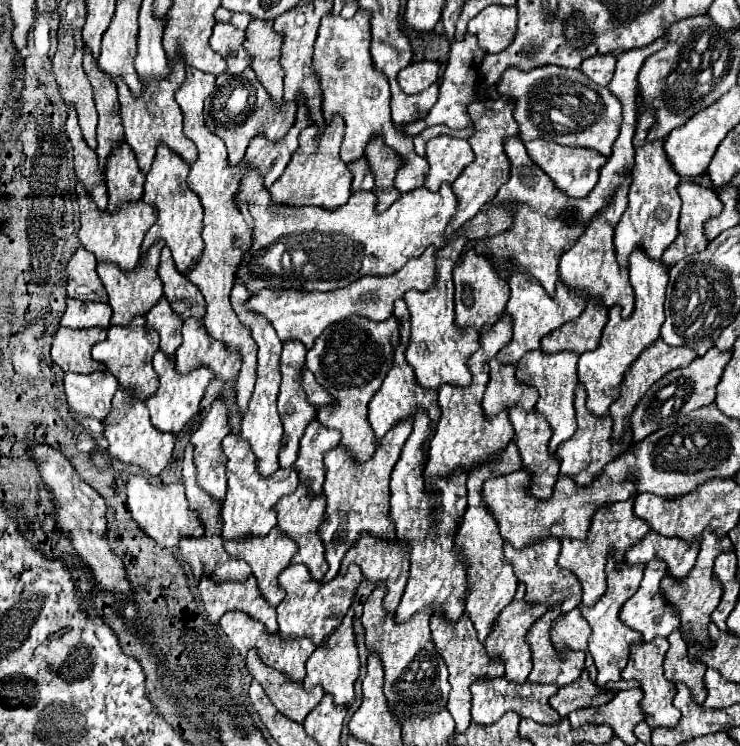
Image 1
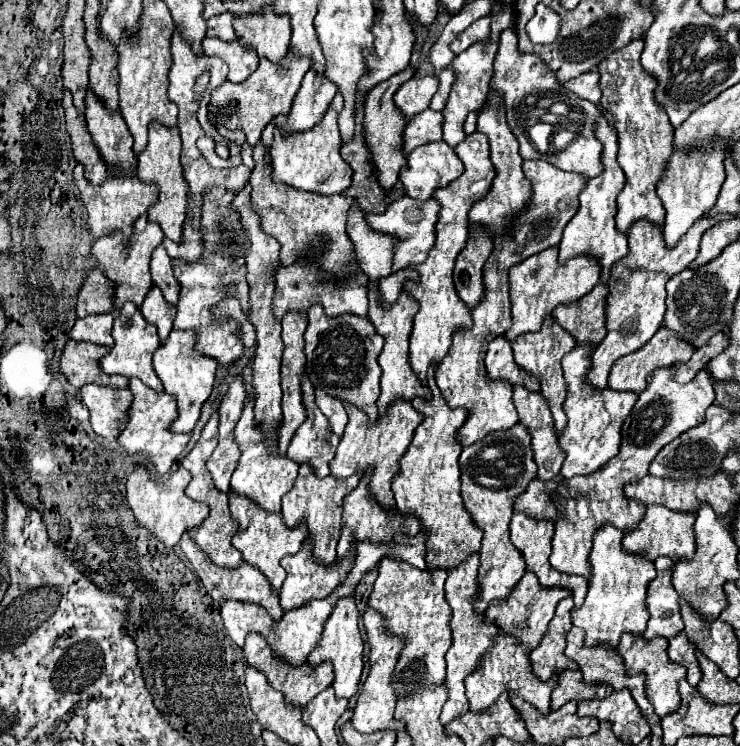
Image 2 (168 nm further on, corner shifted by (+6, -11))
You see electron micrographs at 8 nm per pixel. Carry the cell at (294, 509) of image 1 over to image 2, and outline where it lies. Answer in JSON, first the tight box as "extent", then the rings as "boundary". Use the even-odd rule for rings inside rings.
{"extent":[282,464,360,564],"boundary":[[[304,464],[300,466],[300,474],[294,480],[292,490],[282,500],[284,522],[288,526],[298,526],[298,524],[308,526],[310,538],[314,542],[314,556],[322,564],[332,564],[336,560],[336,544],[338,544],[340,526],[342,526],[342,502],[344,502],[344,496],[358,486],[358,482],[360,482],[358,476],[350,476],[348,480],[336,480],[334,476],[318,478],[316,472],[312,472],[312,468]]]}

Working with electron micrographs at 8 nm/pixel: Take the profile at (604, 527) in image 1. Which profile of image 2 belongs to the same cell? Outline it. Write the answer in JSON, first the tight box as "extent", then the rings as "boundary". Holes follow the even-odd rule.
{"extent":[550,368,714,578],"boundary":[[[660,368],[656,372],[652,372],[648,376],[648,386],[644,392],[640,392],[638,402],[634,404],[630,416],[624,420],[622,426],[622,446],[620,452],[608,462],[604,464],[604,468],[592,472],[592,476],[574,476],[572,480],[564,480],[562,476],[558,476],[558,480],[564,484],[564,488],[568,488],[568,498],[562,496],[552,496],[552,500],[556,500],[556,508],[560,508],[560,512],[564,512],[564,516],[560,516],[560,520],[556,522],[556,532],[552,538],[552,556],[550,556],[550,564],[558,570],[558,572],[566,572],[566,574],[580,574],[590,578],[590,564],[588,564],[588,554],[592,550],[592,536],[594,532],[602,526],[602,524],[612,524],[622,528],[624,532],[636,528],[636,524],[642,520],[646,506],[640,504],[638,500],[628,500],[624,496],[624,486],[626,482],[636,482],[642,476],[648,474],[648,466],[650,462],[656,458],[656,454],[660,452],[660,448],[664,448],[668,442],[672,442],[674,438],[678,438],[682,432],[698,426],[704,422],[704,412],[706,408],[712,404],[714,400],[714,388],[710,382],[710,376],[706,370],[698,372],[696,378],[688,384],[678,384],[672,380],[672,374],[668,368]]]}

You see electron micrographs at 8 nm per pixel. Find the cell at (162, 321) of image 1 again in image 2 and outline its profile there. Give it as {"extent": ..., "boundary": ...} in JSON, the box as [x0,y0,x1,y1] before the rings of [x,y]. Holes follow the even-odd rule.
{"extent":[140,286,176,340],"boundary":[[[156,286],[150,288],[150,292],[148,292],[146,300],[144,300],[144,306],[140,306],[144,318],[158,328],[160,340],[166,340],[168,334],[170,334],[170,330],[172,330],[174,314],[176,314],[174,308],[176,308],[176,306],[168,304],[168,302],[164,300],[160,288],[156,288]]]}

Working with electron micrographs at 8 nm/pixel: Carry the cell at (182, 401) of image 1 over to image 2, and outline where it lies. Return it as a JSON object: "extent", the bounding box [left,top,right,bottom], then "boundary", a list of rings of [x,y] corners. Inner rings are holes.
{"extent":[154,330,216,432],"boundary":[[[172,330],[170,336],[158,346],[154,354],[154,370],[164,384],[164,390],[178,398],[178,418],[172,424],[174,432],[192,432],[196,420],[200,418],[202,404],[208,400],[214,384],[216,360],[194,350],[196,334],[192,330]]]}

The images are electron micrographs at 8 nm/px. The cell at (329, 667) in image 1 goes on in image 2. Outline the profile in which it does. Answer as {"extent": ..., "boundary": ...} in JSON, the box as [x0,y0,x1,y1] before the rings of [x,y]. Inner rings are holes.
{"extent":[308,596,364,698],"boundary":[[[352,596],[340,598],[336,602],[336,608],[332,610],[332,616],[328,616],[326,624],[324,624],[324,632],[320,636],[320,644],[314,648],[314,652],[310,652],[308,656],[308,664],[310,666],[318,666],[326,660],[330,660],[336,668],[336,678],[334,678],[334,692],[338,698],[350,698],[352,694],[356,694],[358,690],[358,682],[360,682],[360,674],[364,668],[364,660],[362,660],[362,652],[364,652],[364,642],[360,636],[360,628],[358,628],[358,608],[354,604]]]}

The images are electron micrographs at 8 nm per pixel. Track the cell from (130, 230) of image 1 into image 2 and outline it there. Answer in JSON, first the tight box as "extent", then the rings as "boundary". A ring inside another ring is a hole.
{"extent":[74,164,158,240],"boundary":[[[76,164],[74,168],[74,182],[82,192],[82,200],[90,216],[88,226],[94,240],[98,240],[100,236],[106,236],[112,230],[122,230],[126,236],[130,236],[134,220],[138,220],[156,202],[156,192],[158,192],[156,184],[144,184],[142,180],[138,180],[136,174],[116,174],[116,176],[110,174],[100,186],[88,184],[88,180],[84,178],[82,164]]]}

